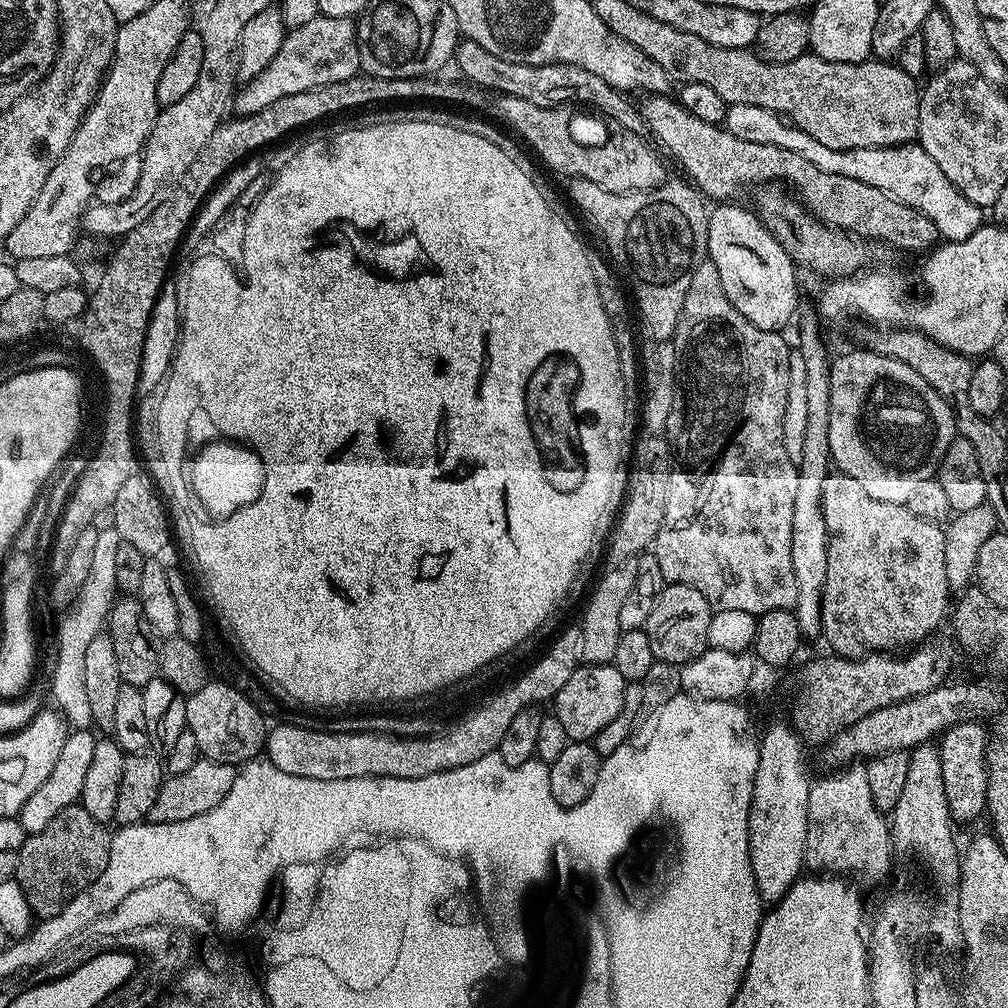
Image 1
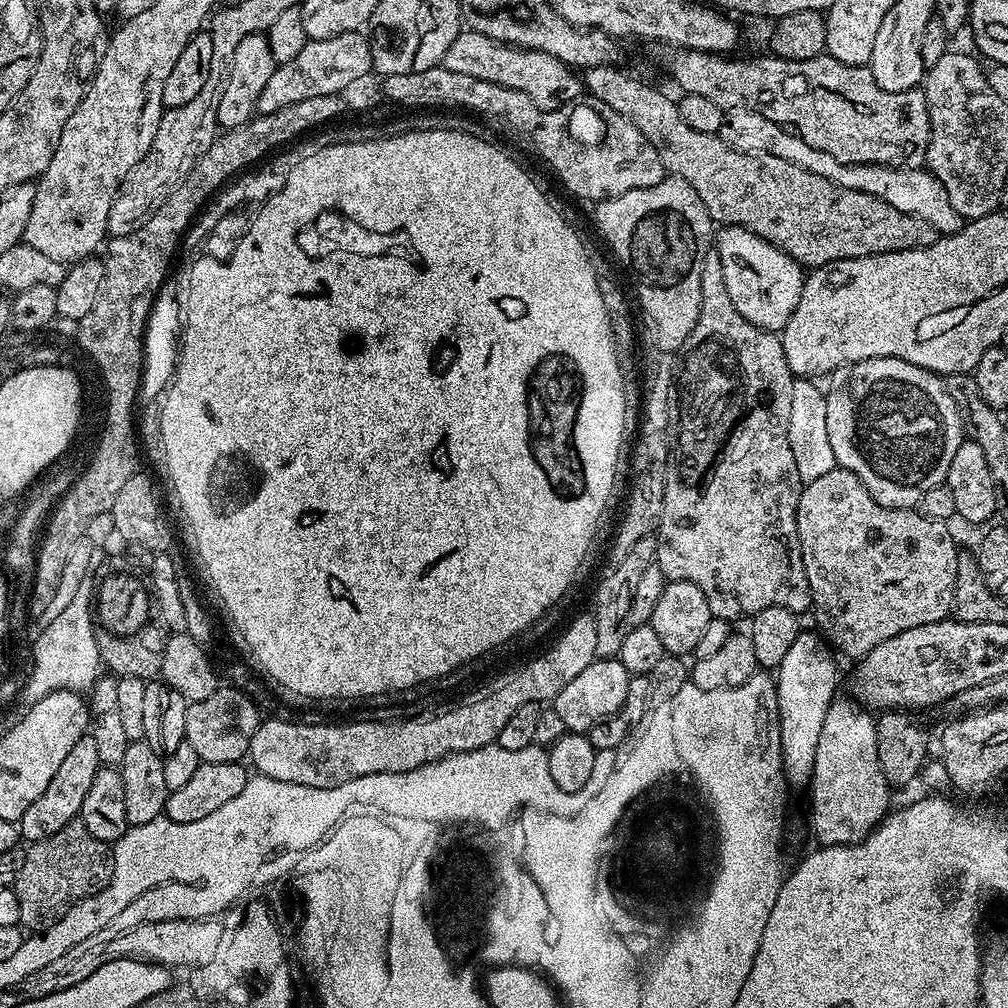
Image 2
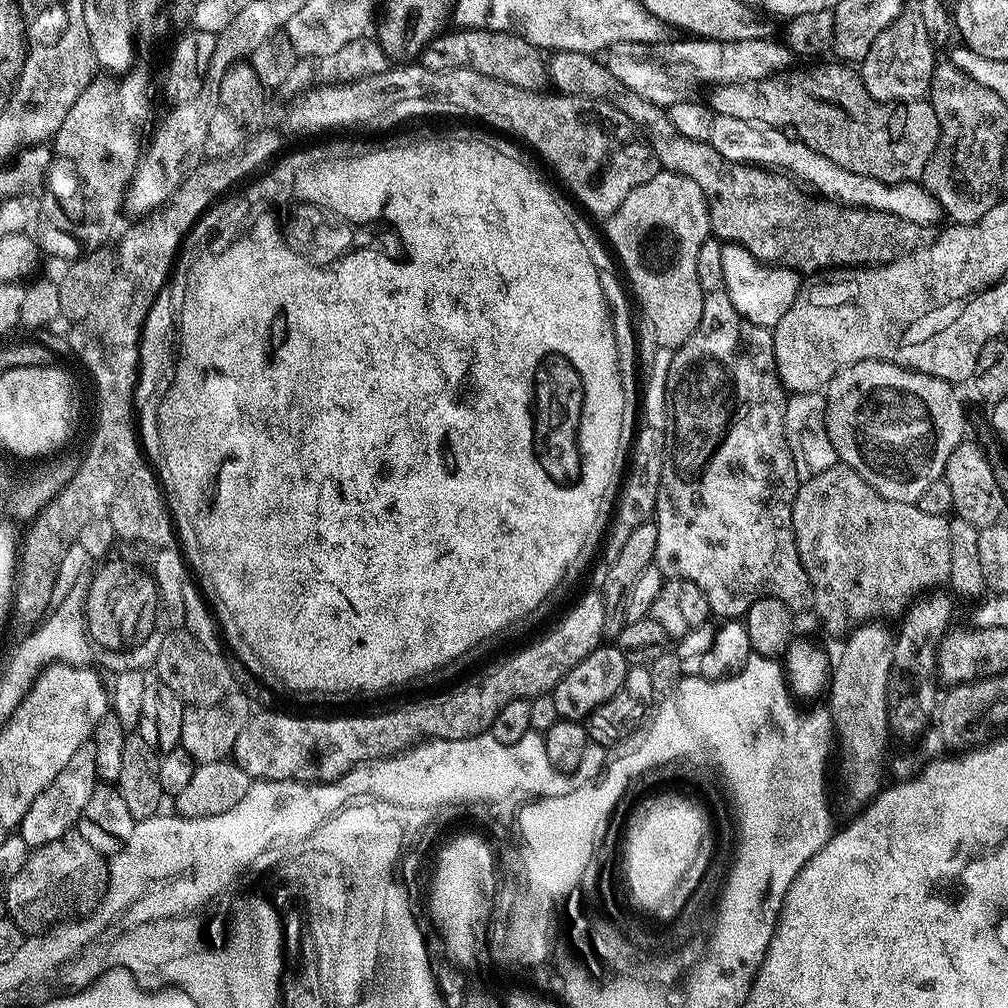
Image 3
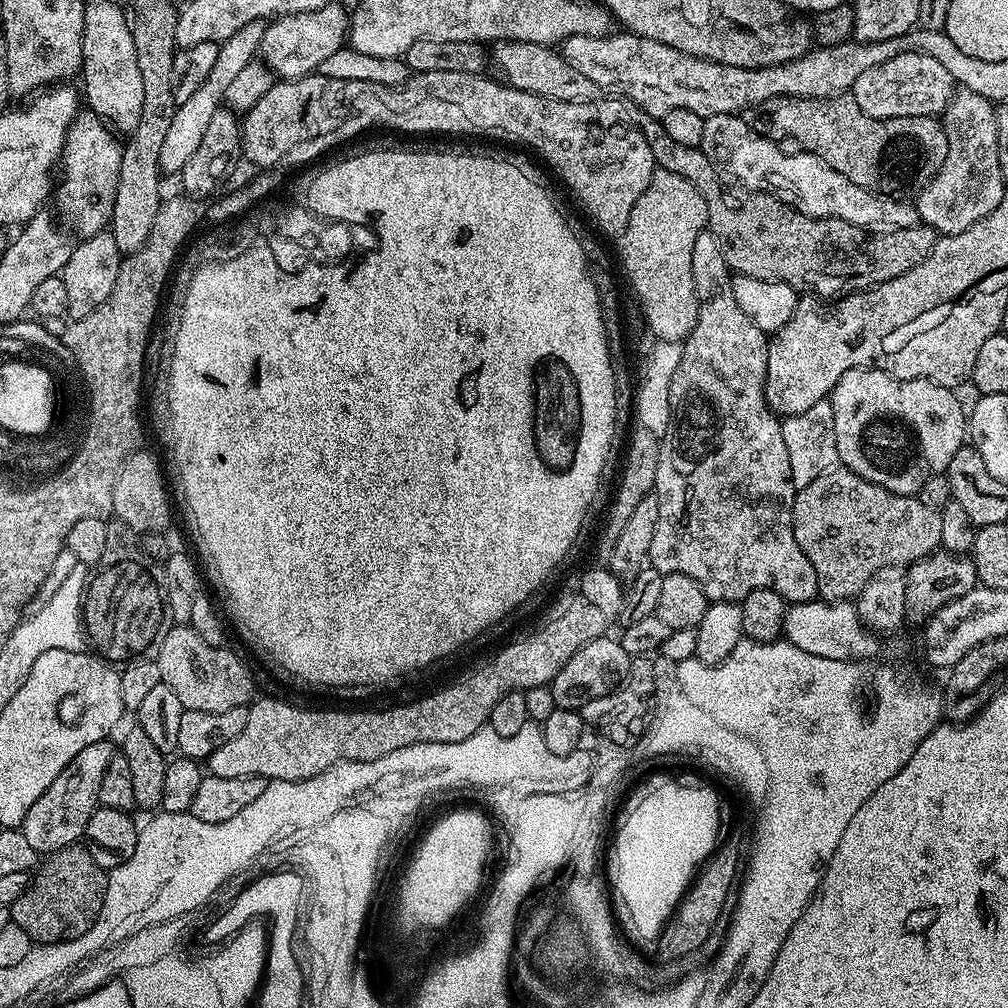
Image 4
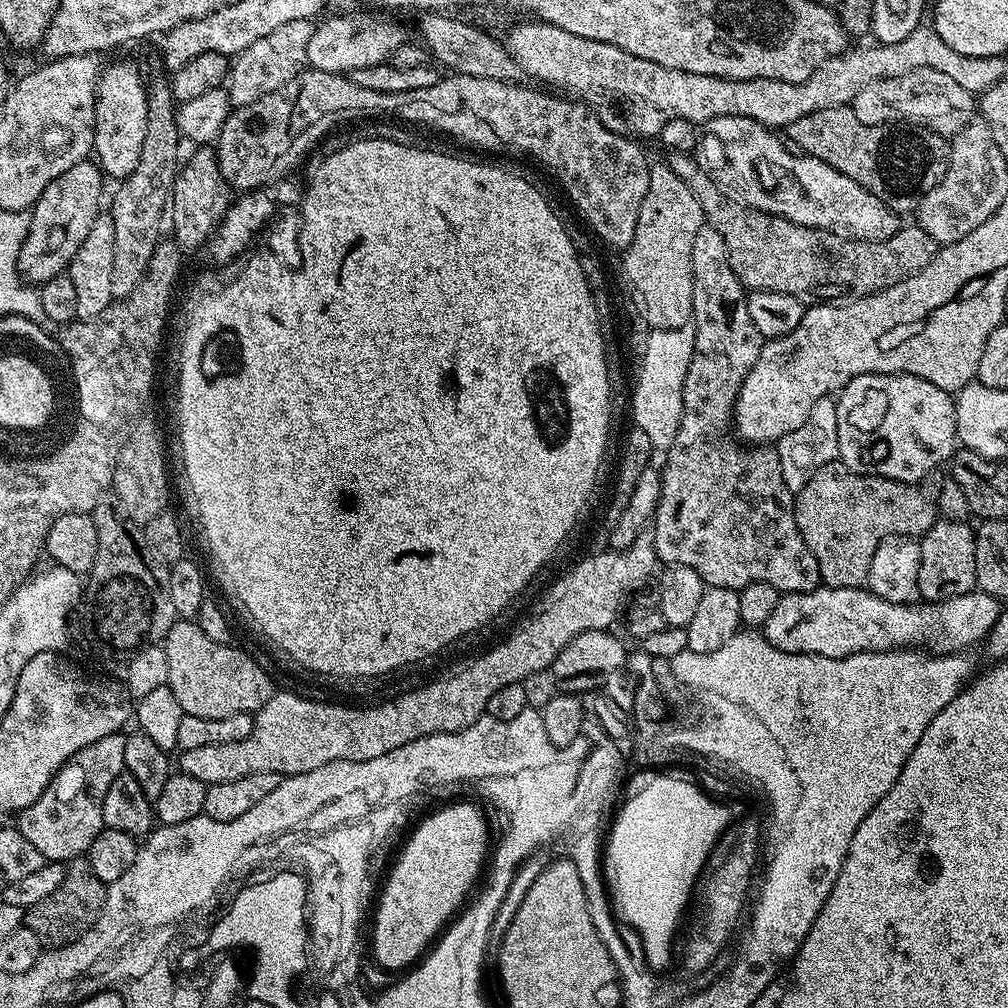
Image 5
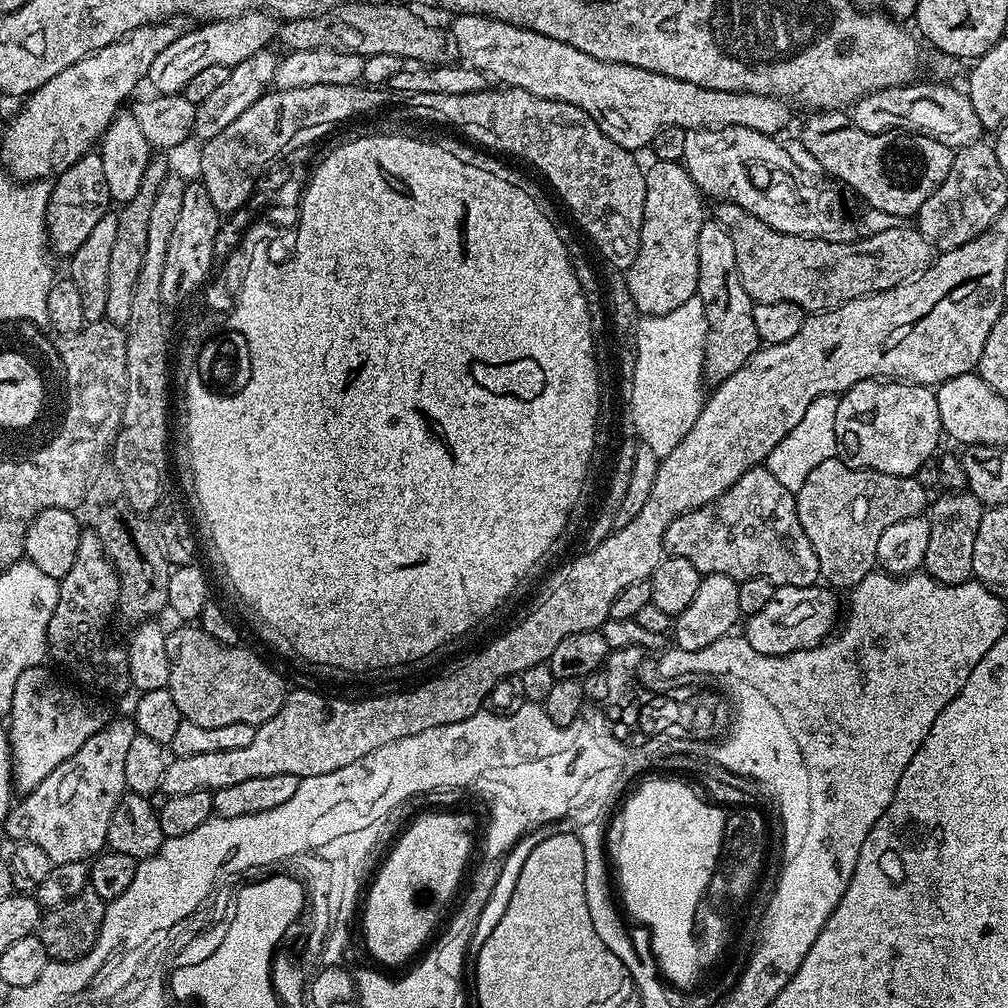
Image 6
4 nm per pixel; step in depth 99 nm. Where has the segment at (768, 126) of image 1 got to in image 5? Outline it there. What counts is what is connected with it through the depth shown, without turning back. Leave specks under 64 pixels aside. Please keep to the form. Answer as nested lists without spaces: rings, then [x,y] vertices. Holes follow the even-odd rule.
[[[723,116],[706,120],[698,136],[698,147],[695,149],[694,158],[715,184],[735,194],[748,207],[756,208],[760,212],[768,212],[771,216],[781,216],[807,228],[833,232],[845,236],[847,240],[878,242],[890,238],[902,226],[901,217],[893,212],[890,206],[886,206],[882,198],[874,198],[874,194],[858,186],[854,178],[846,178],[846,174],[838,174],[834,166],[826,166],[826,162],[818,158],[788,151],[782,140],[780,144],[776,136],[779,135],[775,131],[765,128],[764,125],[750,118]]]

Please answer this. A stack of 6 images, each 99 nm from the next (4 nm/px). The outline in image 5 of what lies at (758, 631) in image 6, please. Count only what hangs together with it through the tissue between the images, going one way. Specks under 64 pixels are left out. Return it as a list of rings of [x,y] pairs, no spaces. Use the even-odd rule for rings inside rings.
[[[867,587],[830,588],[781,595],[774,614],[766,618],[762,634],[783,652],[826,658],[846,658],[859,652],[891,652],[897,648],[943,650],[963,653],[970,644],[987,637],[1000,617],[1001,601],[979,590],[961,596],[948,596],[935,602],[891,604],[879,600]]]

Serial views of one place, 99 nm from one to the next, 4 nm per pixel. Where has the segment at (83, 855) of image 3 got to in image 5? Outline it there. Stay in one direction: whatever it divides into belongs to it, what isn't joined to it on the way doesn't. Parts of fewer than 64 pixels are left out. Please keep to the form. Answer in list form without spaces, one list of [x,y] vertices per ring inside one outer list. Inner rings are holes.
[[[77,858],[65,867],[62,886],[50,894],[50,898],[42,898],[24,914],[23,923],[34,934],[38,934],[41,945],[45,949],[64,948],[67,944],[74,943],[86,930],[94,926],[96,920],[104,916],[104,903],[108,889],[100,881],[98,874],[90,870],[87,858]]]

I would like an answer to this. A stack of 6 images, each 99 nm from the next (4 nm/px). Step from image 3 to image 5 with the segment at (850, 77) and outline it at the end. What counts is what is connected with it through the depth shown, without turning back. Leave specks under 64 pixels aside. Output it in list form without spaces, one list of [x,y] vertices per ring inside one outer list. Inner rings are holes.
[[[850,106],[806,114],[806,118],[798,118],[798,122],[788,125],[786,136],[798,142],[803,155],[818,158],[826,166],[834,166],[838,174],[854,178],[858,186],[870,190],[874,198],[882,198],[897,214],[915,213],[920,199],[942,182],[950,158],[949,141],[936,132],[903,122],[858,122]]]

